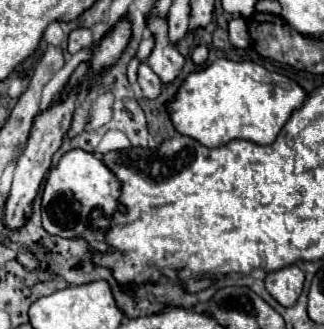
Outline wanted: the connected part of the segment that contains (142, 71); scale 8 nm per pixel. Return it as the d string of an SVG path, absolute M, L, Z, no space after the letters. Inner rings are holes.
M142 63L138 67L138 83L140 83L146 99L156 99L162 91L162 83L160 83L158 75L146 63Z

